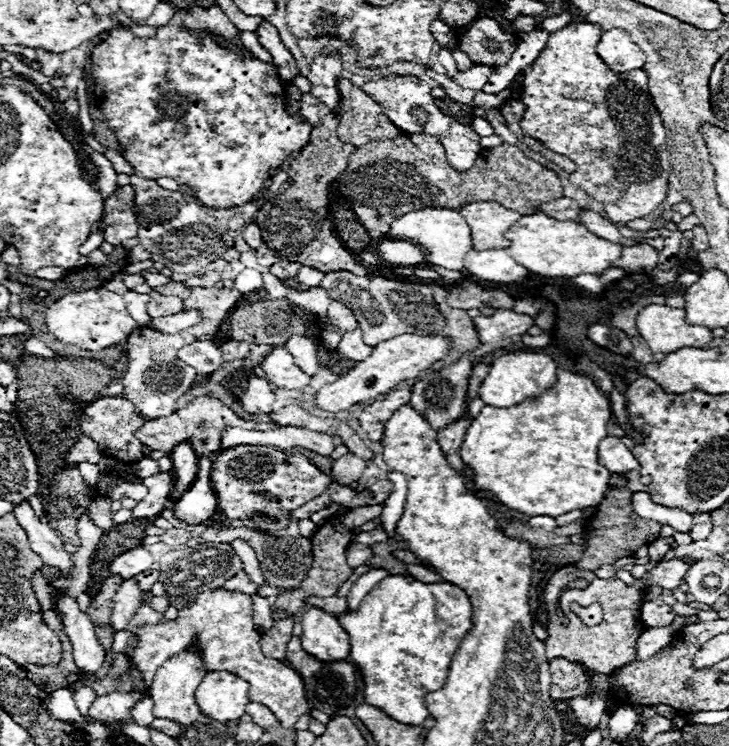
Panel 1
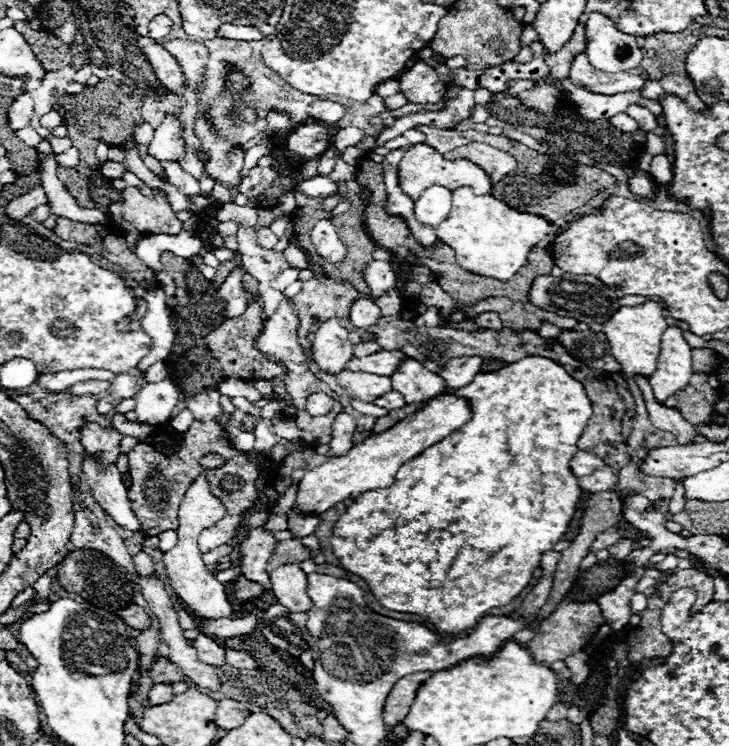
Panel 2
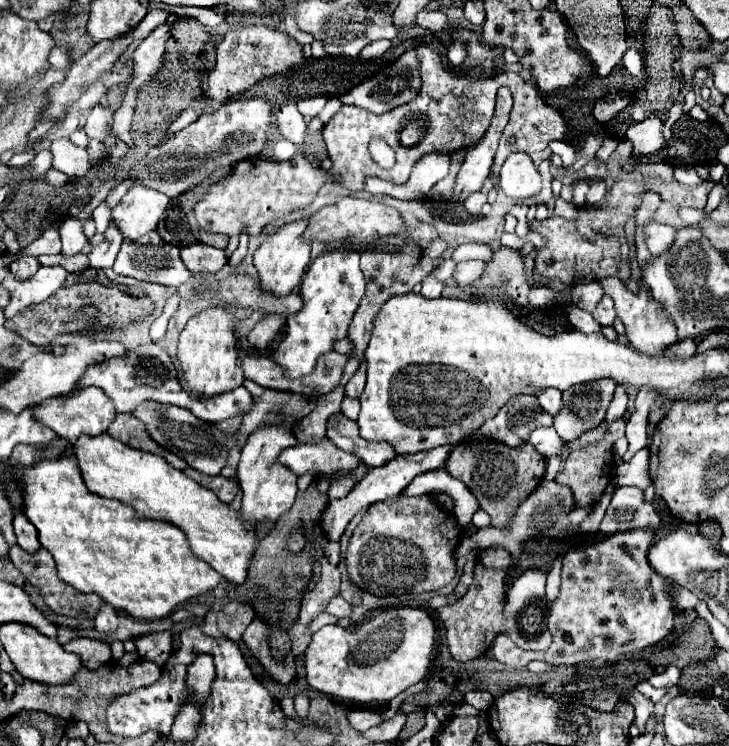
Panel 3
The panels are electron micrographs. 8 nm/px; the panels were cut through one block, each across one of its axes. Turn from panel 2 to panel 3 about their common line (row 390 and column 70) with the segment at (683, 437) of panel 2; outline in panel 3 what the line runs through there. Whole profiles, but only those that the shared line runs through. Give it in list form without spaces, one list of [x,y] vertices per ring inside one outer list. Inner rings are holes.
[[[76,638],[68,644],[64,644],[66,652],[74,652],[80,656],[82,666],[88,670],[98,670],[100,666],[104,666],[112,654],[110,654],[110,646],[102,640],[90,640],[90,638]]]

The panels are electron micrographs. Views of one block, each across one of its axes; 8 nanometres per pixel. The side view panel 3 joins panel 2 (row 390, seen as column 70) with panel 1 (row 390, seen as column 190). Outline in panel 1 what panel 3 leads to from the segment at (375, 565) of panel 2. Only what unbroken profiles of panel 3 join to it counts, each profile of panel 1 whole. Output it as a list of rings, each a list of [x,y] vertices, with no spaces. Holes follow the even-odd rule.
[[[558,368],[558,384],[554,390],[544,392],[536,400],[526,400],[512,408],[484,406],[482,412],[472,418],[460,456],[464,464],[474,472],[474,484],[478,490],[492,492],[498,502],[526,516],[560,516],[570,510],[584,510],[604,500],[610,484],[610,470],[598,464],[598,444],[604,440],[606,424],[612,416],[610,400],[594,386],[586,376],[576,376]]]

